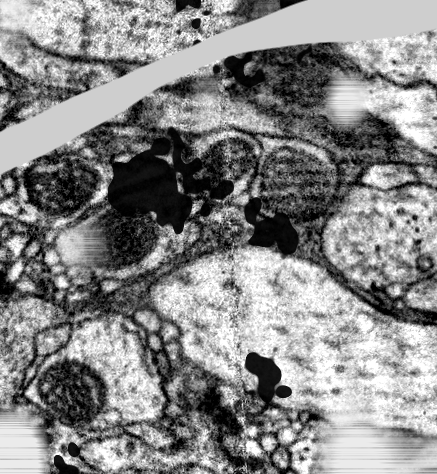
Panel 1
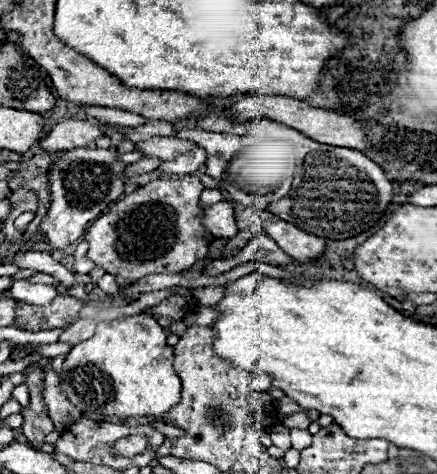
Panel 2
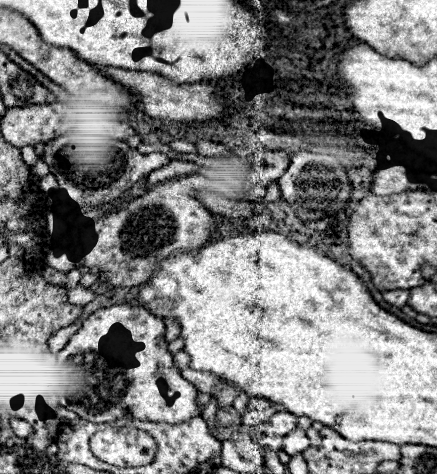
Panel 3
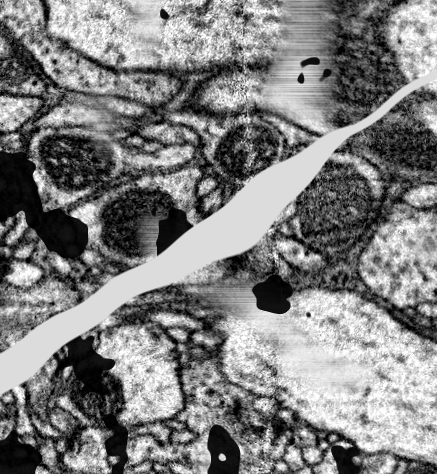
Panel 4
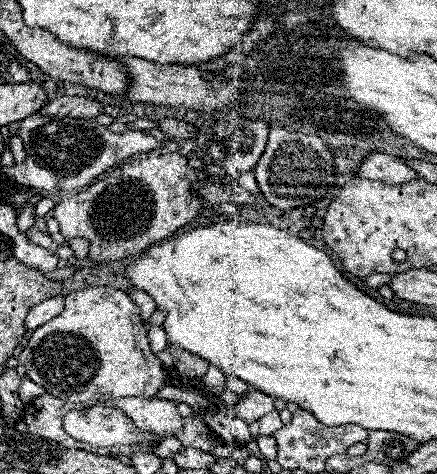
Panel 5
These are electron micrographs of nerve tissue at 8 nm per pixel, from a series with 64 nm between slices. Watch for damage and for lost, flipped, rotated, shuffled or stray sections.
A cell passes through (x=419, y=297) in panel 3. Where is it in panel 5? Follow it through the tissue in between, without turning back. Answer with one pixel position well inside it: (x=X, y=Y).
(x=421, y=287)

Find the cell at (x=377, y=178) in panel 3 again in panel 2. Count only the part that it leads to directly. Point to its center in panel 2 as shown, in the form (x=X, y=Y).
(x=429, y=196)

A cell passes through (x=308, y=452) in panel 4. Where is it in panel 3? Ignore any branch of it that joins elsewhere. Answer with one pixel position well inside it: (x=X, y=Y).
(x=297, y=442)

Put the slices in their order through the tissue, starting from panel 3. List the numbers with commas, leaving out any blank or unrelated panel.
3, 5, 1, 4, 2

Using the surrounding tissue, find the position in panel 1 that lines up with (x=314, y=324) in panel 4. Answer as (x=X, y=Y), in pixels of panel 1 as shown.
(x=273, y=295)

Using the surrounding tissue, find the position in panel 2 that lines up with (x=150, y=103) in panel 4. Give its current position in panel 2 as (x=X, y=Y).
(x=159, y=116)

